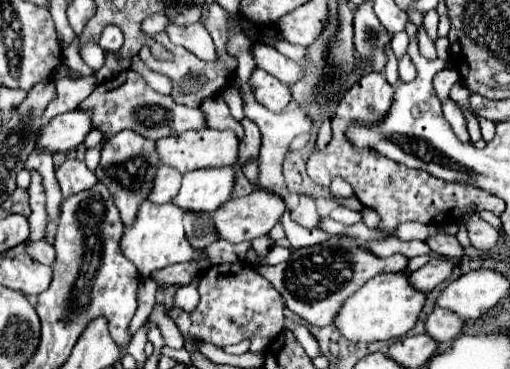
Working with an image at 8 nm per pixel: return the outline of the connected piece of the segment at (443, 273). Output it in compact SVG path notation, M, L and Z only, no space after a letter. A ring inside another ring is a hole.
M433 256L425 266L421 266L419 270L411 272L409 274L409 280L411 284L417 288L417 290L423 290L423 292L431 292L435 286L439 286L441 282L445 282L451 272L453 272L453 262L447 260L447 258L439 258L439 256Z

